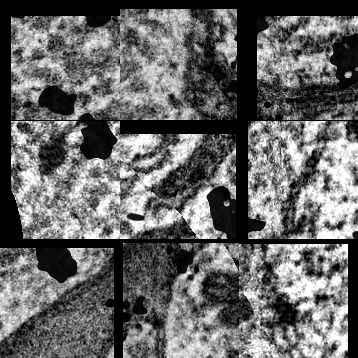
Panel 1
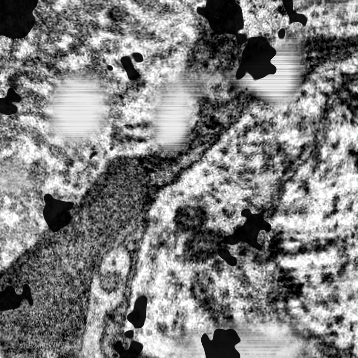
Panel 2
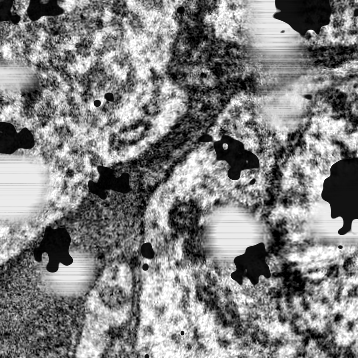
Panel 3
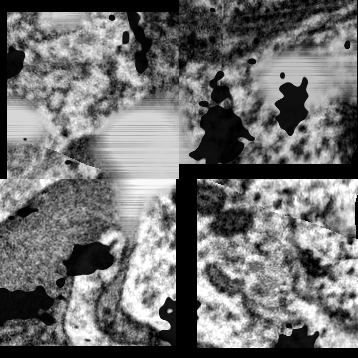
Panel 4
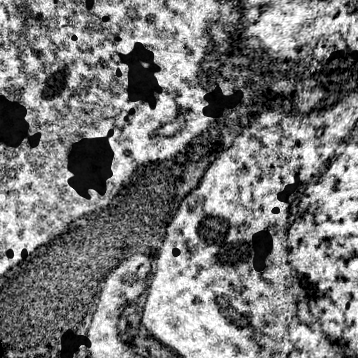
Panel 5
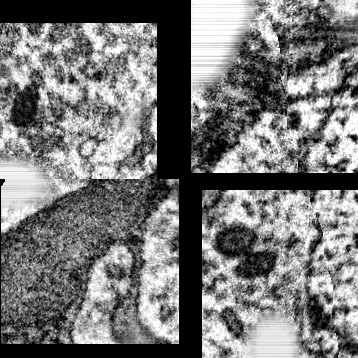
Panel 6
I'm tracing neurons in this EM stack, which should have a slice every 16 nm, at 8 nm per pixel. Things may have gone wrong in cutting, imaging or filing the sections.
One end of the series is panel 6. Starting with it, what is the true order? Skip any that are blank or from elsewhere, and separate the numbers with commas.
6, 4, 5, 1, 3, 2

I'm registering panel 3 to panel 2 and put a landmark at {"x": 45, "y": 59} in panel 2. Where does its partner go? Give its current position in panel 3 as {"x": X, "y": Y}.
{"x": 56, "y": 63}

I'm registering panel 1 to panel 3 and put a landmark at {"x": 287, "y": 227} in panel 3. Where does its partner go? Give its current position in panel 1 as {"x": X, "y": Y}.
{"x": 276, "y": 259}

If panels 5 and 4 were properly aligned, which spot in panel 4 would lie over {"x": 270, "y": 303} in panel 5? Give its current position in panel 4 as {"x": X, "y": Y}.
{"x": 265, "y": 274}

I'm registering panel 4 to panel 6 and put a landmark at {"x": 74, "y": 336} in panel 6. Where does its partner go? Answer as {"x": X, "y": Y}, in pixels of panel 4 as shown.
{"x": 67, "y": 329}

